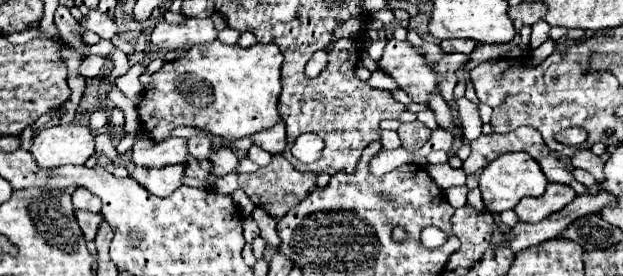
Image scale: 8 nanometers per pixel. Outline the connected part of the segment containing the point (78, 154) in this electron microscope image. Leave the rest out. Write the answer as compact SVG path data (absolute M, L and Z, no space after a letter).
M58 124L34 136L30 154L40 168L84 164L94 154L94 134L82 124Z

